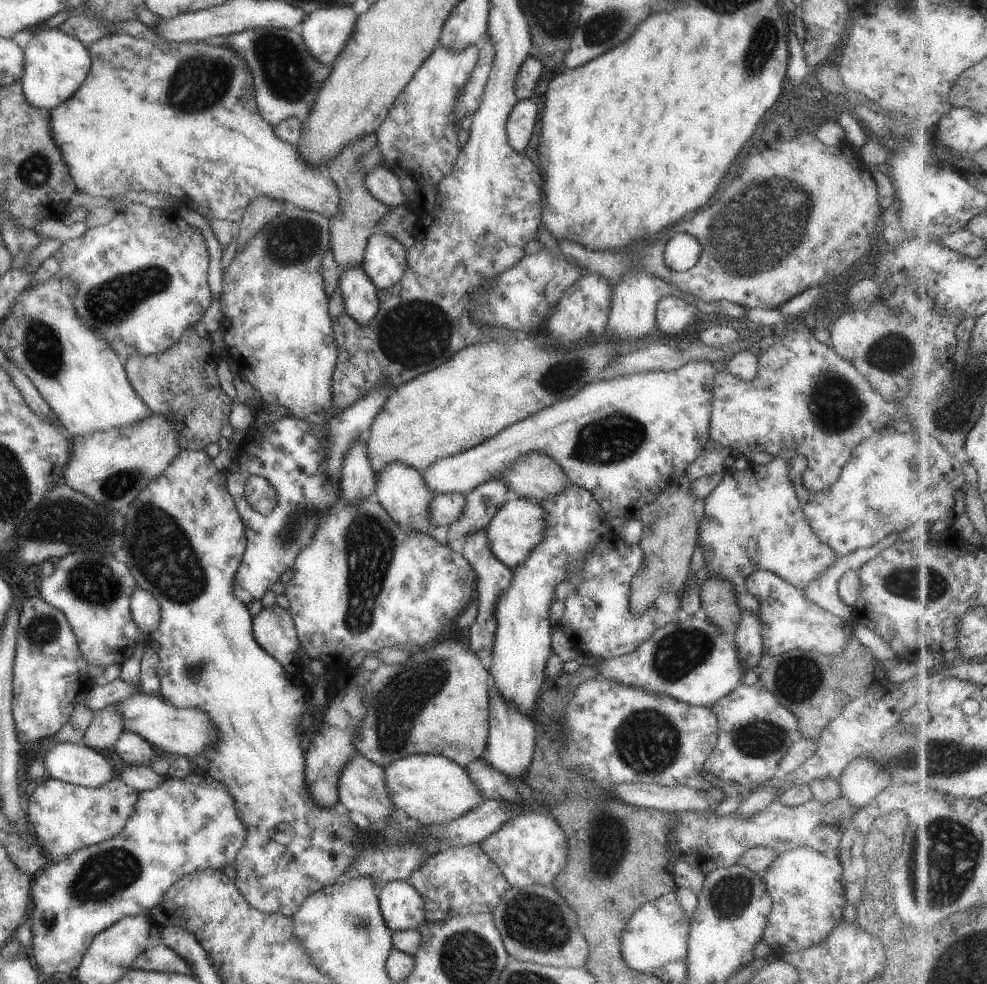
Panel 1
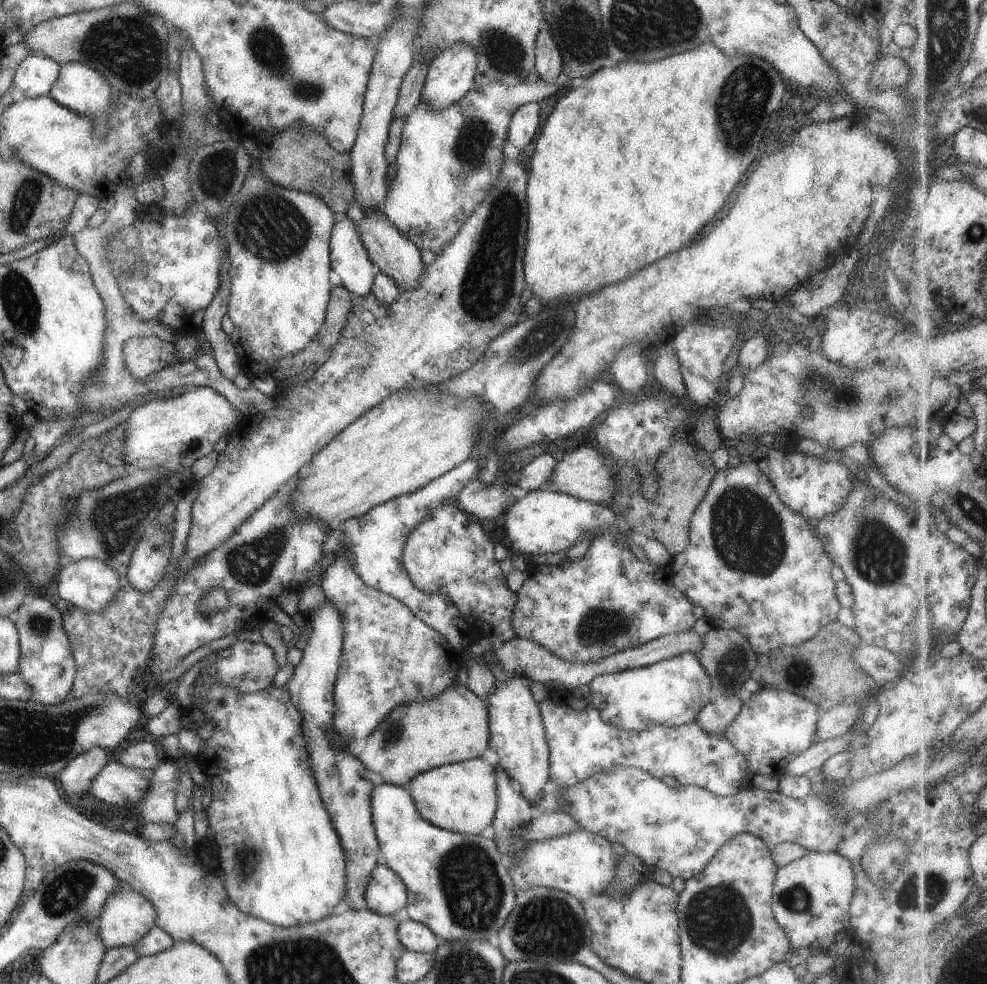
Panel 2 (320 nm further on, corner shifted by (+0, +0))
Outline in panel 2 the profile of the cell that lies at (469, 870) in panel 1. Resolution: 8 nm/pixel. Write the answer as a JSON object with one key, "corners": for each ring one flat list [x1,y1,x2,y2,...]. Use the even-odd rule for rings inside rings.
{"corners":[[376,781,370,798,370,807,375,840,377,841,379,861,385,863,387,868,392,870,401,879,406,890,407,898,402,908,402,917,424,924,435,936,437,936,437,938,443,938,444,941,465,941,468,939,469,941,487,942,491,940,489,936,493,936,493,934,503,926,505,918,509,916,509,912,511,912,511,908,513,908,514,898,516,897,514,894,514,884,508,873,508,858,500,854,496,848,496,844,491,839,485,838,483,835,452,833,448,830,430,825,420,817,410,794,404,787]]}

